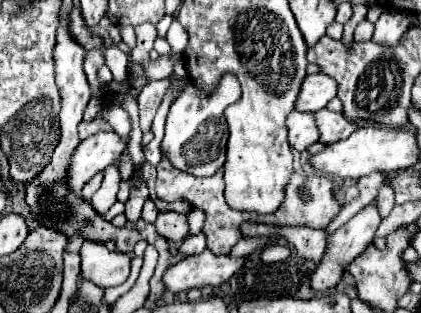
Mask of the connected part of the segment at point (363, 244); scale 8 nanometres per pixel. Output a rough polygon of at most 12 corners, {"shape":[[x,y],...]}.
{"shape":[[373,202],[331,234],[315,290],[335,288],[381,224]]}

